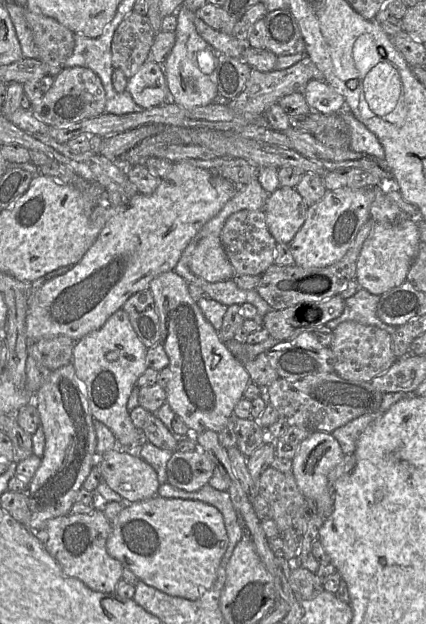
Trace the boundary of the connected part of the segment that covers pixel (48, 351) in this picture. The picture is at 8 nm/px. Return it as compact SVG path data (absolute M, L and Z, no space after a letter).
M60 335L53 338L43 338L34 344L28 340L28 354L51 371L68 364L73 364L73 348L76 341Z

